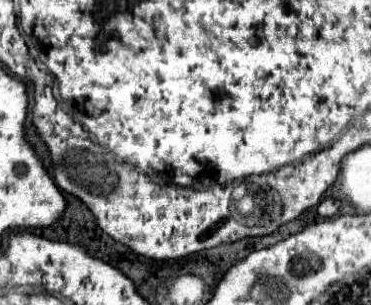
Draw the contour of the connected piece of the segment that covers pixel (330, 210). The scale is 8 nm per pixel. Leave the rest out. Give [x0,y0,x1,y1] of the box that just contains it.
[317,198,339,218]

